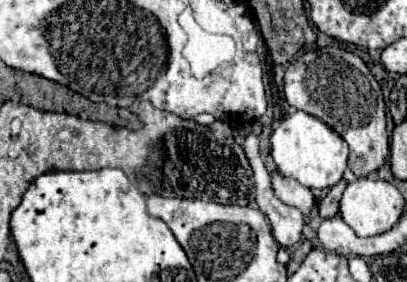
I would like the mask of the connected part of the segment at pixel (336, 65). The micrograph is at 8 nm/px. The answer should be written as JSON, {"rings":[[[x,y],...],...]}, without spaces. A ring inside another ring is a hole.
{"rings":[[[323,48],[297,58],[285,72],[285,100],[289,106],[323,120],[349,144],[349,168],[355,176],[365,176],[385,164],[389,134],[381,86],[357,54],[341,48]]]}

